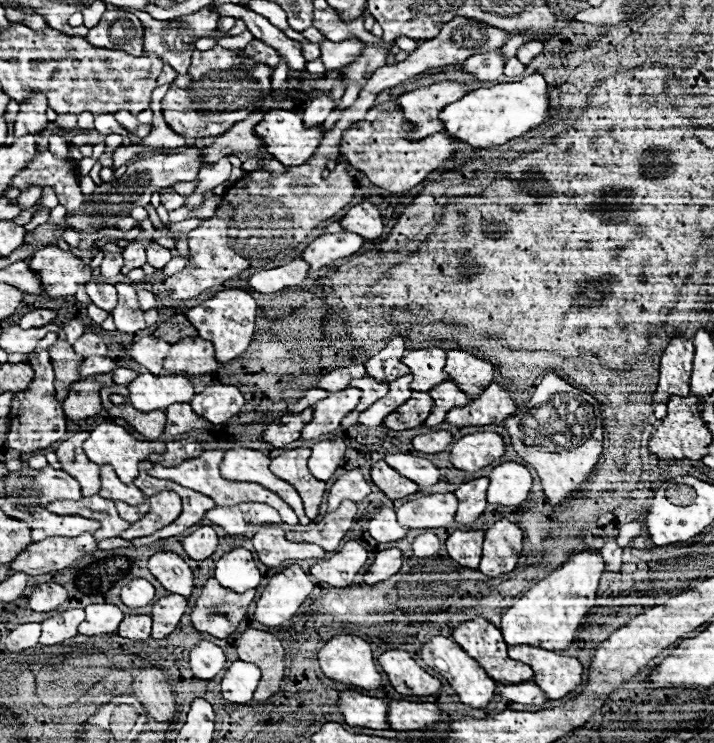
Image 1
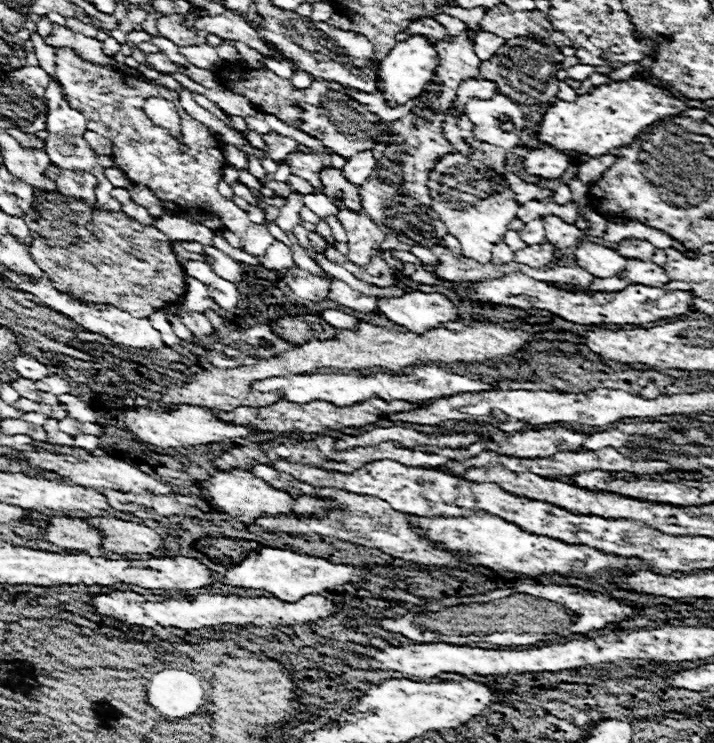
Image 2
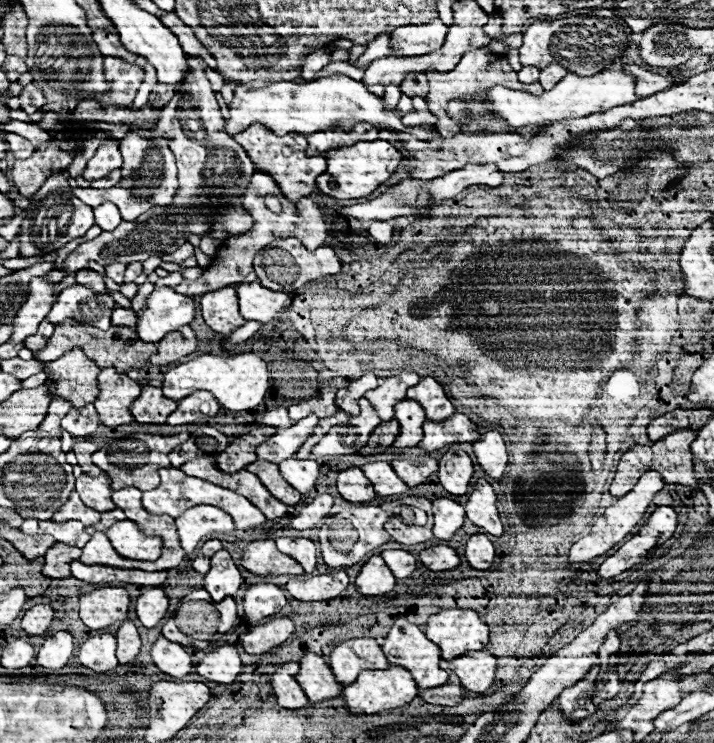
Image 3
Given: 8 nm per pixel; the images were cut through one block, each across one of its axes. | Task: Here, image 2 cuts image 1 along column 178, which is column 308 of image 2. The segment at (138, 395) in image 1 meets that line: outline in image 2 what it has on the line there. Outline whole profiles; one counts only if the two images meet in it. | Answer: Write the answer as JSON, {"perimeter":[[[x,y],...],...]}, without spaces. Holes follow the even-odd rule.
{"perimeter":[[[424,364],[424,366],[416,366],[412,368],[412,374],[384,374],[384,372],[372,372],[372,374],[296,374],[296,376],[280,376],[280,378],[266,378],[254,384],[254,390],[258,392],[272,392],[272,390],[284,390],[284,398],[288,402],[296,402],[296,404],[306,404],[312,400],[324,400],[324,402],[332,402],[336,406],[352,406],[358,402],[364,402],[372,396],[382,398],[386,402],[390,400],[406,400],[406,402],[424,402],[424,400],[432,400],[432,398],[442,398],[442,396],[452,396],[452,394],[460,394],[460,392],[482,392],[482,390],[492,390],[494,384],[486,382],[486,380],[478,380],[478,378],[468,378],[462,374],[454,374],[444,370],[438,364]]]}

